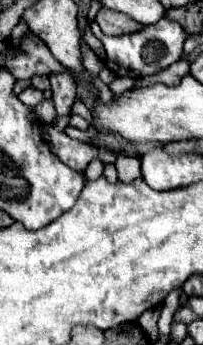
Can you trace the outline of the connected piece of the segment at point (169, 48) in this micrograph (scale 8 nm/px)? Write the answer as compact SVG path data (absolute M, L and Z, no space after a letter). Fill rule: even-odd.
M165 17L159 19L155 25L147 25L147 27L143 27L143 31L133 33L133 35L109 37L109 35L103 35L103 31L99 29L97 23L91 23L91 31L103 43L109 65L115 65L119 69L129 69L139 75L155 75L155 73L167 69L171 63L179 61L181 53L183 53L183 43L187 39L185 31L181 31L181 25L173 23Z

